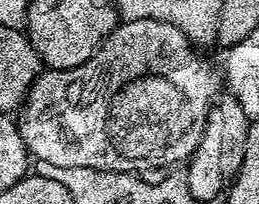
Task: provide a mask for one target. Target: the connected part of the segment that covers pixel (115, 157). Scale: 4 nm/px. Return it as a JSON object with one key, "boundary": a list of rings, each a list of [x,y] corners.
{"boundary":[[[136,19],[135,22],[122,21],[118,28],[110,32],[109,37],[98,46],[97,51],[80,67],[71,69],[46,69],[39,73],[32,87],[26,92],[26,100],[20,106],[16,117],[18,130],[26,144],[26,152],[35,162],[52,163],[56,167],[92,167],[100,171],[130,171],[141,161],[146,161],[150,169],[166,169],[177,161],[189,162],[198,150],[200,139],[204,135],[206,117],[212,106],[212,98],[202,90],[202,57],[195,44],[186,37],[184,31],[172,23],[158,22],[156,19]]]}

